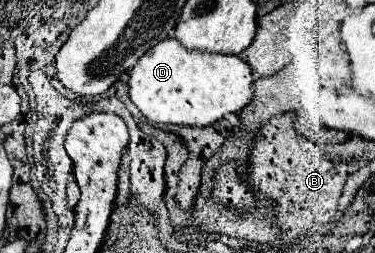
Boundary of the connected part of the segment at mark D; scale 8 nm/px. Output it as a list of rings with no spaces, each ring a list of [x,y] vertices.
[[[176,39],[154,45],[128,71],[128,95],[152,125],[204,127],[220,121],[228,113],[238,113],[252,101],[252,71],[236,55],[216,55],[190,51]]]

